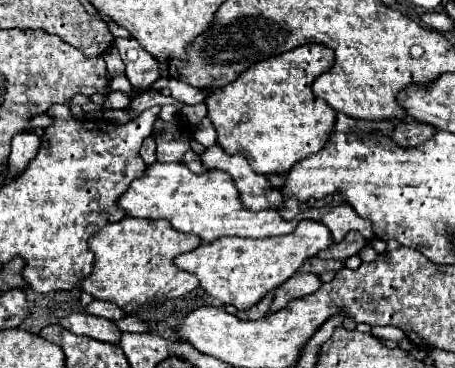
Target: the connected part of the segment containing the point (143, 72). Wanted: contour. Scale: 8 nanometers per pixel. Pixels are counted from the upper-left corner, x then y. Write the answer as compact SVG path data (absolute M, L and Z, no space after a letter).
M115 39L115 47L121 53L121 59L127 67L127 79L135 89L147 89L159 77L159 61L153 55L147 55L135 39Z

